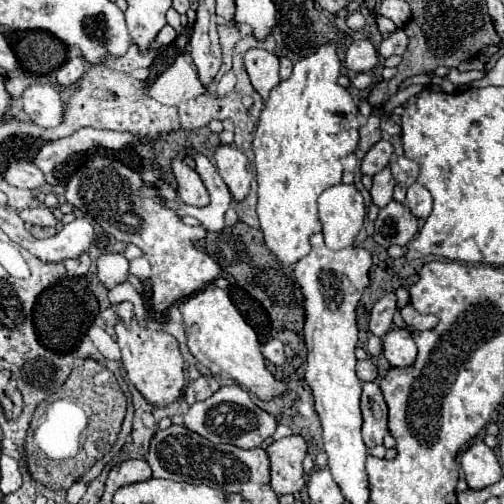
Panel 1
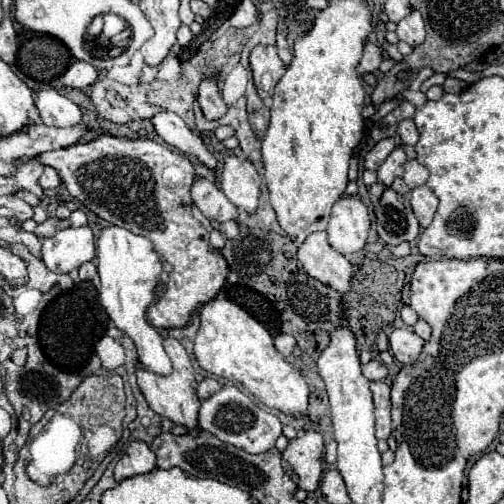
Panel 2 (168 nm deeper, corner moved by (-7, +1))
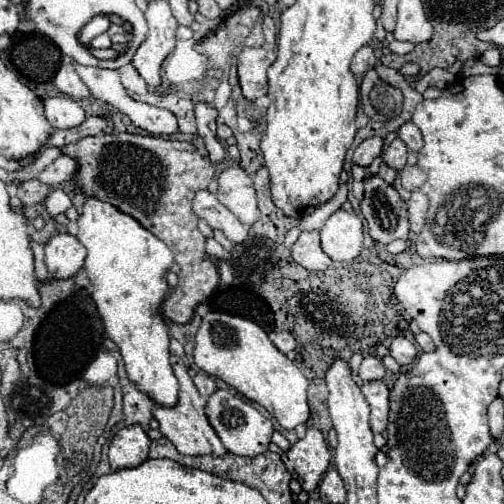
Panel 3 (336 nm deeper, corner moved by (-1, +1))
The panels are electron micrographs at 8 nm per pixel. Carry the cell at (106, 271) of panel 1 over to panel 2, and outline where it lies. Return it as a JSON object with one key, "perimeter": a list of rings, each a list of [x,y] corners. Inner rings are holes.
{"perimeter":[[[109,226],[103,228],[97,240],[97,272],[101,276],[101,292],[99,300],[107,310],[109,318],[115,322],[119,330],[123,330],[137,346],[137,354],[141,364],[155,374],[169,374],[171,360],[163,350],[161,334],[149,324],[145,312],[155,298],[157,276],[161,274],[159,254],[153,250],[151,242],[143,236],[135,236],[125,228]]]}

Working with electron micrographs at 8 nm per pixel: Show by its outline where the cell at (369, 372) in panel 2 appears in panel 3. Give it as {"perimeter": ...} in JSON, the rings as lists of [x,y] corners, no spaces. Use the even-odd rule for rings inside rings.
{"perimeter":[[[365,356],[365,360],[361,362],[359,368],[359,376],[369,382],[369,380],[381,380],[385,376],[385,366],[381,362],[381,358],[377,356]]]}

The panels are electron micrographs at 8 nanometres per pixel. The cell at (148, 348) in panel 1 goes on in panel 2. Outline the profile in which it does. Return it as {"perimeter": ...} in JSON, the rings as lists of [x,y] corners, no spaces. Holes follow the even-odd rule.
{"perimeter":[[[165,338],[163,340],[165,352],[171,358],[173,364],[173,372],[167,376],[159,376],[153,374],[149,370],[143,368],[141,362],[137,362],[137,384],[149,404],[151,410],[155,410],[159,416],[169,418],[173,424],[185,424],[189,428],[189,434],[195,434],[195,426],[197,426],[197,410],[201,406],[201,400],[197,398],[197,380],[195,380],[195,370],[191,364],[189,354],[185,352],[185,348],[179,344],[179,340],[175,338]]]}

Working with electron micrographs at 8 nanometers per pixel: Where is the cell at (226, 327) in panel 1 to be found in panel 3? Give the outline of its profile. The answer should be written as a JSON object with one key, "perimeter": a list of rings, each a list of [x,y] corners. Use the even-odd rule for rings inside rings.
{"perimeter":[[[207,312],[195,336],[193,360],[207,374],[221,378],[239,394],[263,406],[273,418],[277,418],[277,422],[285,430],[295,430],[295,426],[309,420],[309,380],[303,376],[293,360],[289,360],[283,352],[275,348],[275,344],[269,340],[267,332],[259,324],[241,316]]]}

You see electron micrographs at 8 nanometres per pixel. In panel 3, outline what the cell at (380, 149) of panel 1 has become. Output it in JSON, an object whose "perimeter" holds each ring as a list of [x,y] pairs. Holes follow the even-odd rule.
{"perimeter":[[[379,136],[367,138],[367,140],[363,140],[355,148],[355,152],[353,152],[353,164],[359,164],[359,166],[367,168],[373,162],[373,158],[377,158],[381,154],[381,150],[383,150],[383,140]]]}

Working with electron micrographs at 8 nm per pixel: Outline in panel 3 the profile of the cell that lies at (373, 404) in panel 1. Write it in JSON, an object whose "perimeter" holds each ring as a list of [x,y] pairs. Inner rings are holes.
{"perimeter":[[[375,380],[375,382],[365,382],[361,386],[361,392],[371,406],[371,430],[375,434],[385,432],[387,412],[389,412],[389,388],[383,382]]]}

